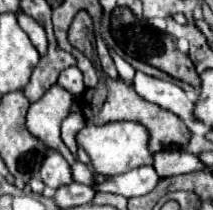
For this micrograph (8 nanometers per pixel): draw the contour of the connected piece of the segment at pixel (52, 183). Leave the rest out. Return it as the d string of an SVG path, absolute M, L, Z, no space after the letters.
M51 151L45 157L45 163L41 165L41 179L51 189L59 189L63 185L69 185L69 183L73 183L71 165L67 163L67 159L61 153Z

